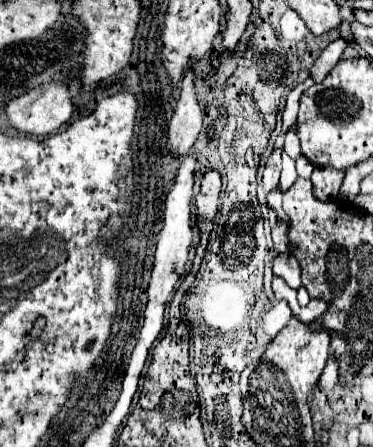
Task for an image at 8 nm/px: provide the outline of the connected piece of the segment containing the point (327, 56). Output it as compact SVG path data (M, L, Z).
M340 37L340 39L336 39L336 41L328 43L328 45L320 51L320 55L316 57L316 61L314 61L312 69L310 69L310 77L314 79L314 83L322 83L322 81L326 79L326 75L328 75L328 73L334 69L334 65L340 61L342 51L344 51L346 47L348 47L348 39Z

